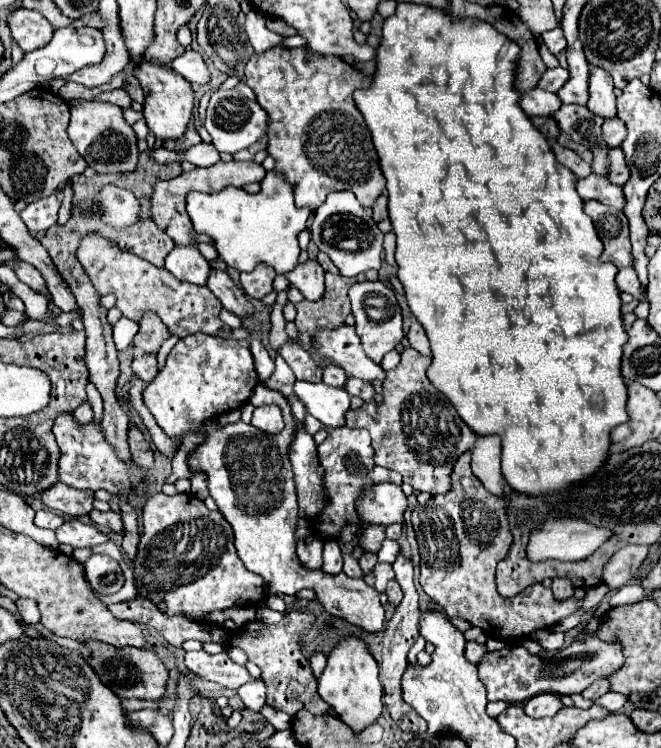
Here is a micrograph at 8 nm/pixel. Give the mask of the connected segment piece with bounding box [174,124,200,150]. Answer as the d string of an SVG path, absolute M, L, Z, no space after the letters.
M192 124L192 126L188 126L188 130L184 132L184 136L182 136L180 140L176 140L176 142L174 142L174 150L190 148L190 146L194 146L194 144L198 144L198 142L200 142L200 136L198 136L198 132L196 132L194 124Z

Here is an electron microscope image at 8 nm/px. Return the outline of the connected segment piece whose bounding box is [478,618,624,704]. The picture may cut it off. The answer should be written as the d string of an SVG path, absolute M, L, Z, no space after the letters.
M592 618L586 624L582 640L576 638L568 648L562 648L558 652L546 652L544 656L532 656L522 646L506 646L500 652L484 654L484 660L480 660L478 664L478 672L480 680L488 690L488 700L506 700L510 704L522 704L524 700L540 692L572 696L584 692L592 682L612 676L624 664L622 644L618 640L600 640L596 636L596 630L600 630L600 618Z

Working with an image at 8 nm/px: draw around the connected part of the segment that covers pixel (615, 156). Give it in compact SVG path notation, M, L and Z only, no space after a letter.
M612 148L610 150L610 174L608 180L616 186L622 186L624 182L628 182L630 178L630 168L624 160L624 152L620 148Z

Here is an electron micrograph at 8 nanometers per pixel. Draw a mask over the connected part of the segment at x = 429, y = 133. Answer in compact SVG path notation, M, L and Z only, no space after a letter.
M400 2L394 16L384 20L382 26L382 42L376 50L376 72L372 76L372 86L366 90L356 90L354 92L354 104L360 110L360 114L364 116L364 122L372 134L372 144L376 148L378 154L378 164L380 170L386 178L386 190L388 190L388 208L390 208L390 222L392 222L392 230L396 234L396 264L398 264L398 278L404 284L404 292L406 292L406 300L410 306L410 312L418 318L418 322L424 326L428 340L430 340L430 348L432 348L432 366L428 368L428 378L432 380L432 384L436 384L436 388L452 402L452 406L456 408L456 412L460 414L460 418L476 432L476 434L498 434L502 438L502 474L506 478L506 482L516 488L518 492L564 492L564 488L568 488L568 484L576 484L576 480L580 480L580 476L588 476L588 472L596 472L596 468L600 466L600 460L604 460L604 456L608 454L608 446L610 446L610 430L616 424L622 424L624 420L628 420L626 416L626 384L624 378L620 376L620 358L622 358L622 346L626 344L628 336L624 332L622 326L622 314L620 314L620 290L614 282L616 276L616 266L604 266L600 262L600 254L602 254L602 240L598 238L598 232L592 224L592 220L584 214L582 210L582 198L576 192L576 176L572 170L564 168L550 144L548 138L530 122L530 118L522 112L520 108L520 92L516 90L516 60L520 60L520 46L512 40L508 40L504 34L496 32L496 28L492 28L492 24L488 22L480 22L480 20L468 20L468 18L454 18L448 16L444 10L438 8L430 8L430 6L418 6L418 4L406 4Z

